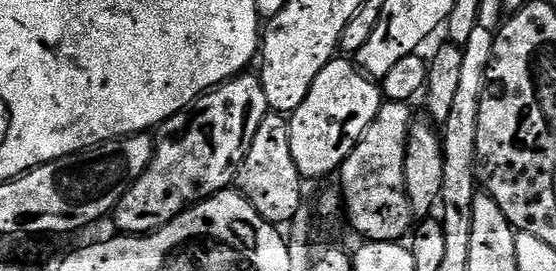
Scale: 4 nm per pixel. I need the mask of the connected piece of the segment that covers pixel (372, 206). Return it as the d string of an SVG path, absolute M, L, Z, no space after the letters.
M386 101L380 107L380 111L376 115L376 119L372 119L372 123L368 127L368 131L364 131L361 141L348 155L348 159L342 164L340 170L340 178L342 177L342 185L340 184L340 201L344 206L344 213L346 209L346 221L348 225L359 232L366 241L396 241L401 242L402 236L409 234L412 229L412 214L410 211L410 204L406 198L406 184L404 183L404 155L406 154L406 144L408 143L408 135L410 134L410 127L412 124L412 116L410 117L411 106L404 101Z

